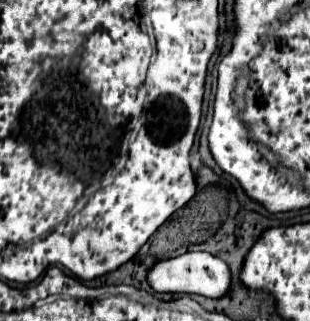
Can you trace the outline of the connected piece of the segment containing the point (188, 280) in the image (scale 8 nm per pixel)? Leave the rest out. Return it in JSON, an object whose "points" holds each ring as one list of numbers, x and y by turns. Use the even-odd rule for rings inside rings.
{"points":[[185,253,175,259,159,261,149,273,147,273,149,285,159,293,193,293,209,299,221,299,229,293,231,287,231,271,225,261,211,253]]}

